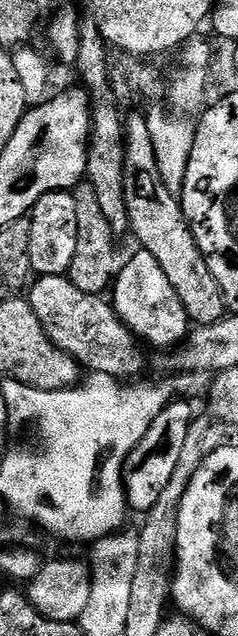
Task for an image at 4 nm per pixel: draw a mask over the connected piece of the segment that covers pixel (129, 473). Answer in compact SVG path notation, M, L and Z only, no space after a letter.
M173 400L170 404L168 401L162 407L159 418L155 418L155 422L151 422L147 434L143 434L139 446L135 446L135 450L131 450L131 454L123 465L123 479L125 499L132 511L134 508L135 511L141 512L140 514L147 514L153 509L155 502L159 500L159 494L163 494L164 487L171 480L171 474L175 472L175 465L179 462L194 419L195 413L187 401Z

